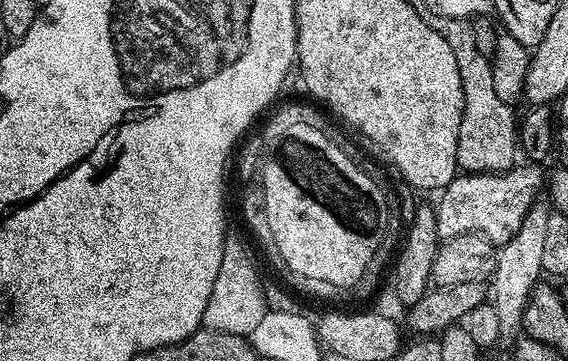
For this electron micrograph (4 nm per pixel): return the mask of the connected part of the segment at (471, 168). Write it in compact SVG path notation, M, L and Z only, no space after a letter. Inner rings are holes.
M465 19L433 20L436 33L452 45L456 56L456 65L460 69L460 85L464 89L464 113L460 121L460 137L456 145L456 157L463 172L475 175L501 173L515 166L514 151L519 150L518 127L515 108L496 97L496 88L492 86L490 60L480 49L476 49L476 37L473 26Z

